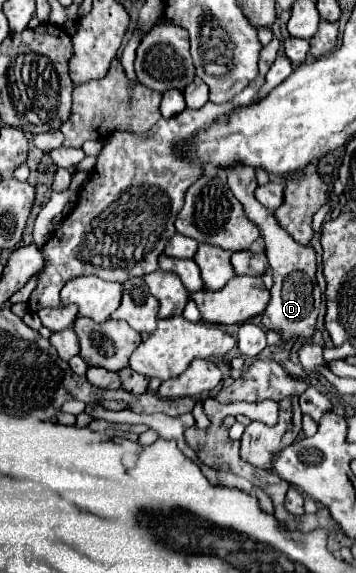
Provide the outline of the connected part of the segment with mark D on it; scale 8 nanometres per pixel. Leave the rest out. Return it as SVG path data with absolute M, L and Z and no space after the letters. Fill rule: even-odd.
M218 169L218 177L224 179L230 187L230 191L234 193L234 197L242 203L246 217L256 223L256 227L262 233L262 239L266 243L266 257L270 263L270 271L274 277L274 285L270 289L270 303L262 313L262 327L268 331L280 331L282 343L288 343L290 339L298 339L298 341L312 341L314 331L316 331L316 321L318 321L318 313L320 313L320 303L314 297L314 289L316 289L316 251L312 245L300 245L296 243L290 233L276 221L274 211L266 209L264 205L260 205L254 197L254 187L252 183L256 183L256 173L254 169L226 169L226 173L222 173Z

